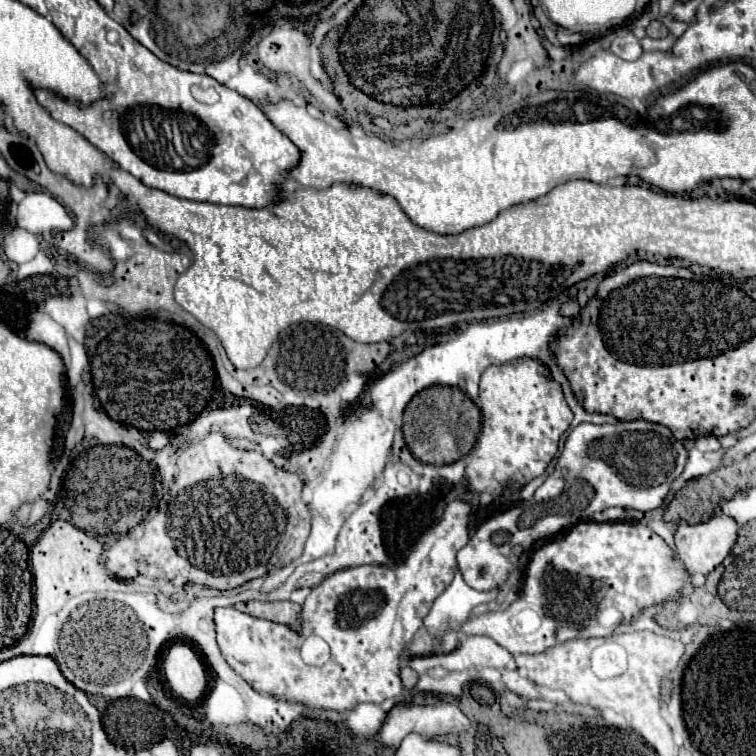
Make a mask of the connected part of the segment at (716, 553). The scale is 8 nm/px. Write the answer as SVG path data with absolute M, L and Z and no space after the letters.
M714 515L710 521L698 523L694 527L688 527L686 523L680 523L676 533L674 533L678 559L682 561L682 565L686 567L686 571L690 575L696 575L696 573L704 573L706 575L706 573L714 571L728 557L728 553L730 553L734 541L736 541L736 535L738 535L738 527L726 515Z

